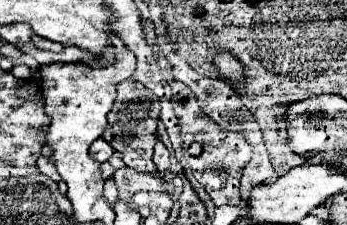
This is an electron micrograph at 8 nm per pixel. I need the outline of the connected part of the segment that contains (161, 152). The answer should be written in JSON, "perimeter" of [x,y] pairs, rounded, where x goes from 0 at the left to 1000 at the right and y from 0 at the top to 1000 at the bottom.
{"perimeter":[[[452,631],[452,640],[447,640],[441,720],[447,720],[447,738],[452,738],[458,764],[487,756],[487,729],[493,729],[493,720],[487,720],[487,667],[470,649],[470,631]]]}

